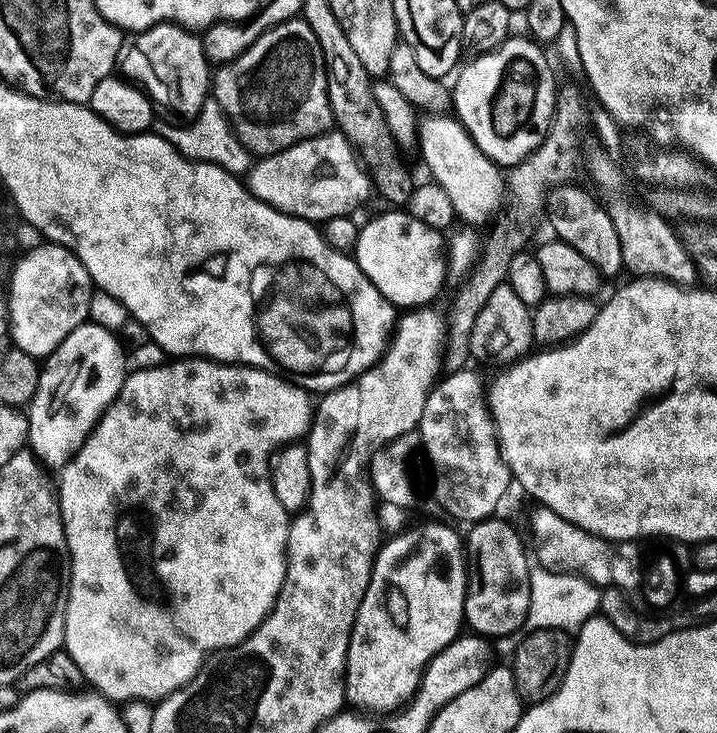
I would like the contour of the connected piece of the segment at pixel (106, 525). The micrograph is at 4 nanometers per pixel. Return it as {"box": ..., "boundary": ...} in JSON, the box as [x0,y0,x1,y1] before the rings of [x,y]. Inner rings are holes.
{"box":[58,358,314,702],"boundary":[[[176,358],[171,363],[166,362],[162,366],[154,366],[150,370],[138,370],[137,372],[128,372],[125,375],[124,385],[118,394],[118,398],[114,398],[112,405],[102,414],[102,418],[96,423],[84,445],[72,455],[72,460],[58,472],[58,476],[60,476],[60,484],[58,480],[60,513],[62,514],[64,533],[68,543],[68,557],[72,559],[72,573],[68,583],[68,605],[66,606],[66,618],[64,619],[63,651],[68,652],[70,658],[74,658],[78,670],[82,670],[85,681],[101,696],[105,696],[107,700],[113,702],[127,702],[130,700],[159,702],[174,690],[178,690],[186,682],[190,682],[190,678],[194,678],[194,674],[198,674],[198,670],[204,665],[206,654],[211,654],[222,648],[233,648],[235,644],[240,644],[265,620],[268,612],[274,606],[286,578],[286,570],[288,569],[288,526],[290,523],[290,513],[282,506],[282,502],[278,502],[278,494],[274,494],[272,458],[285,444],[295,444],[303,441],[313,423],[314,400],[308,389],[300,388],[284,379],[283,376],[276,376],[273,372],[267,372],[261,368],[249,368],[243,364],[225,364],[219,360],[209,360],[207,358]]]}

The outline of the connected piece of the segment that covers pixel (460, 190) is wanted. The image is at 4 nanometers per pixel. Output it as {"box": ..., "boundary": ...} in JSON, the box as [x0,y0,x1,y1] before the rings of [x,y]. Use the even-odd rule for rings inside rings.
{"box":[418,114,506,225],"boundary":[[[448,114],[421,119],[418,124],[418,152],[424,155],[424,164],[432,171],[431,179],[440,184],[450,202],[454,202],[454,210],[461,221],[487,225],[497,215],[495,212],[503,206],[504,196],[506,200],[505,173],[500,165],[478,150],[459,120]]]}

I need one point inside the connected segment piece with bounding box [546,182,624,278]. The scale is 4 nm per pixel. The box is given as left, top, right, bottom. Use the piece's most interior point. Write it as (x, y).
(579, 220)

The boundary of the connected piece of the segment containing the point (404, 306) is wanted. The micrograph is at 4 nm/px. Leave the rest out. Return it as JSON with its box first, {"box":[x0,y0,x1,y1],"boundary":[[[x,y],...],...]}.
{"box":[354,210,450,310],"boundary":[[[388,210],[376,216],[367,225],[361,227],[358,242],[354,249],[356,265],[370,278],[370,282],[391,304],[400,310],[415,310],[421,306],[431,305],[432,299],[444,288],[444,275],[450,269],[446,259],[446,236],[441,229],[426,226],[426,222],[418,222],[407,210]]]}

